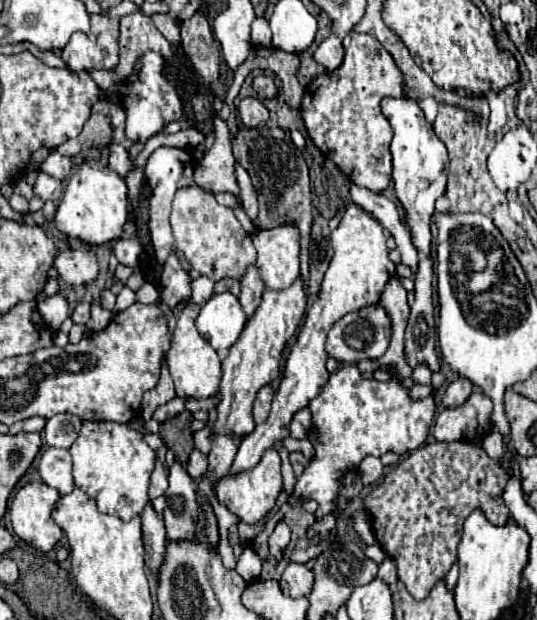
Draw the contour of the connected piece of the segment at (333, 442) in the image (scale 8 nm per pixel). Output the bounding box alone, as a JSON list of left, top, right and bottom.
[290,364,436,518]

